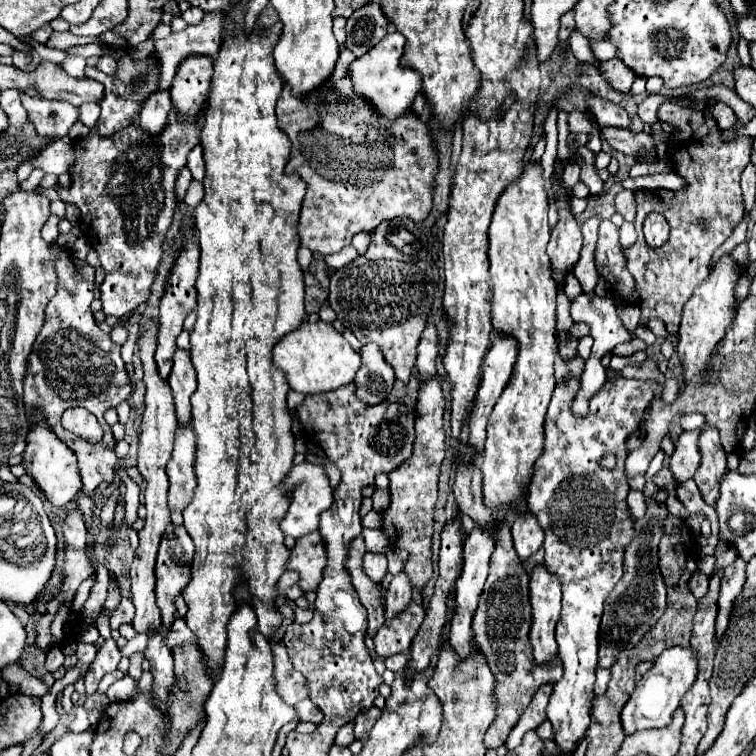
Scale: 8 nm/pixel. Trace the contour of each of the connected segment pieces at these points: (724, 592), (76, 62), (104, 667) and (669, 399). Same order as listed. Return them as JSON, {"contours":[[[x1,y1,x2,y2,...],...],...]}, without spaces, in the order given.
{"contours":[[[737,559,733,565,725,569,725,575,721,581,719,613,717,613,717,641,721,641,723,635,727,633,733,601,743,591,743,583,745,583,745,563,743,559]],[[67,57,61,67,75,79,85,79,85,59,83,57]],[[107,639,101,645,101,649,97,653,97,659,93,661,91,669,87,671,87,675,83,679,85,681,85,695,87,697,91,697,97,691,99,681,103,679,103,675,107,675,107,673,111,673,111,671,117,669,119,659,121,659,121,651,119,651,117,643,113,639]],[[674,378,668,379,664,383,664,388,661,395,663,401,667,404,673,403,673,401,675,401,675,399,677,398,679,389,680,389,680,384,676,379]]]}

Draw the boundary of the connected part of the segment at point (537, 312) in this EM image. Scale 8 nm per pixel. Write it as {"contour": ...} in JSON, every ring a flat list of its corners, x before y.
{"contour":[[527,163,517,181,507,185,499,195,495,205,491,225,489,225,489,275,493,281,493,327,495,333,511,335,519,341,519,357,511,375,507,389,501,393,497,405,487,423,487,441,481,461,483,471,483,495,485,505,495,509,501,503,515,505,519,511,525,511,523,489,531,481,533,463,543,451,543,417,551,401,555,379,553,379,553,361,555,361,555,293,557,285,553,281,551,259,547,257,549,243,549,225,547,225,549,199,545,191,543,167,541,163]]}

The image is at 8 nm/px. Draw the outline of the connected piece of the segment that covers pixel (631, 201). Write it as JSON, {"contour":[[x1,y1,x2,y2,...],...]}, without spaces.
{"contour":[[623,189,615,197,615,207,617,207,617,213,621,213,625,221,633,221,635,219,635,191]]}

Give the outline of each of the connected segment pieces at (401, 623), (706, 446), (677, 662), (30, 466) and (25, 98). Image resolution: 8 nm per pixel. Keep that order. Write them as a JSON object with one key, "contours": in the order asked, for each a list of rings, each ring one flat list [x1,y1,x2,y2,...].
{"contours":[[[411,601,411,605,403,613,399,613,399,617,385,621,383,627,377,631,377,635,373,637,377,655,381,659,387,659,397,653,409,653,411,641,417,635,423,617,425,617,423,607]],[[711,425,701,429,701,465,695,473,695,483,707,505,715,507,719,499,719,481,727,473,727,455,719,443,719,433]],[[671,647,665,649,657,661,653,663,653,667,637,681,635,691,631,693,629,701,625,703,623,711,621,711,621,723,625,733,635,733,639,729,651,729,651,727,665,727,671,723,671,717,675,713,675,709,679,707,683,693,693,685,697,677,697,653,695,649,689,647]],[[37,421,33,431,29,431,27,435,27,449,23,451,23,467,27,475,33,477,35,485,43,491,47,501,55,507,67,507,81,491,81,475,77,469,75,453,47,429,45,421]],[[21,95,21,101,29,113,29,121,35,125,37,135,47,137,49,141,65,137,77,121,77,107,67,101,47,101,29,95]]]}

